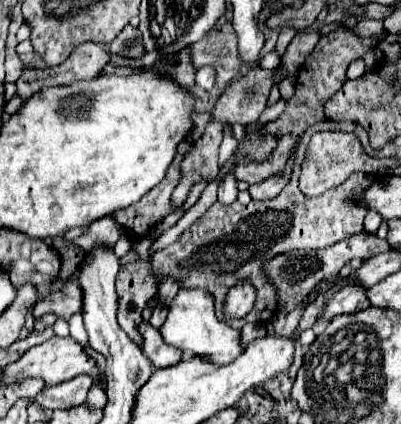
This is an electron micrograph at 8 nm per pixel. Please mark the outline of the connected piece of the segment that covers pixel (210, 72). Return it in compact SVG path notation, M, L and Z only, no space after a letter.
M203 66L196 72L195 83L209 91L215 84L216 72L212 66Z

